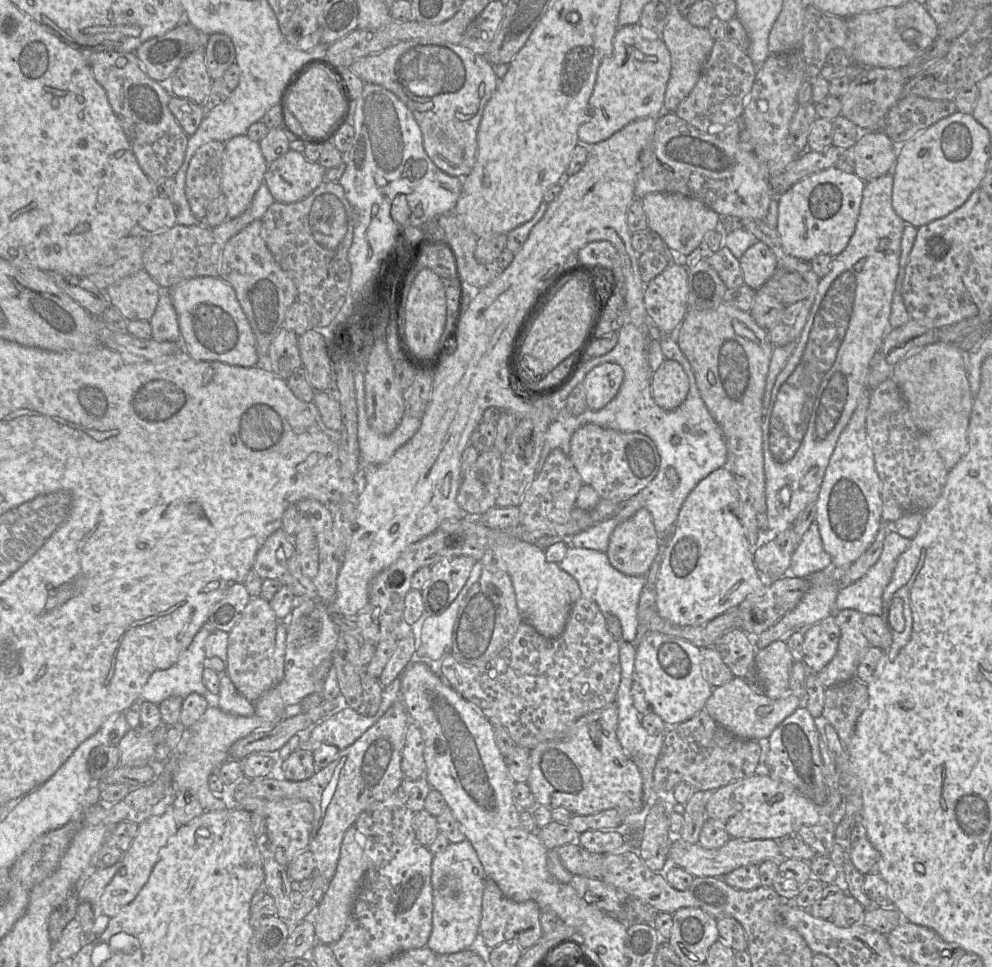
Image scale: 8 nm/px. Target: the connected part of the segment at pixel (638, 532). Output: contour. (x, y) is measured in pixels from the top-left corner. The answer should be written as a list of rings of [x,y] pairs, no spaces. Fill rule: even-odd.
[[[639,509],[632,517],[618,524],[610,535],[605,552],[610,564],[622,574],[628,576],[645,576],[654,561],[661,542],[650,512]]]

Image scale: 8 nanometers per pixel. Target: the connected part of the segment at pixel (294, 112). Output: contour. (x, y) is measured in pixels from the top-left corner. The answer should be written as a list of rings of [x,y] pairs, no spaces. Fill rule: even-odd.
[[[314,67],[308,71],[289,92],[284,102],[286,115],[296,117],[304,132],[309,136],[307,140],[316,140],[324,135],[344,110],[344,100],[333,77],[322,67]]]

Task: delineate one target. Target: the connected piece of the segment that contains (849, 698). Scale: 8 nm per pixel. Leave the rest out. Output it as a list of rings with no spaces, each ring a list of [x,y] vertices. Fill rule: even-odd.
[[[856,678],[825,689],[821,717],[834,727],[845,749],[867,701],[867,686]]]

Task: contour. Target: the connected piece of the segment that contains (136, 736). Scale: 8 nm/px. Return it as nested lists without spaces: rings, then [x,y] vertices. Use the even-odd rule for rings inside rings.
[[[142,726],[129,729],[117,744],[120,765],[134,767],[154,763],[156,745],[152,732]]]

